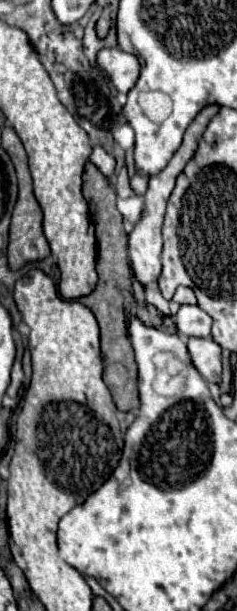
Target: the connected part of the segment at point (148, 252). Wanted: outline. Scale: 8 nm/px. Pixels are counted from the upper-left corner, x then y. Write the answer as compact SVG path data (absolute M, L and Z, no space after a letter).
M212 104L212 106L206 106L196 118L194 122L188 126L186 134L184 134L184 142L182 146L174 152L174 156L170 158L170 162L166 164L166 168L158 174L154 174L150 178L150 184L148 184L148 190L144 194L144 214L140 218L140 222L134 226L134 230L130 232L128 236L128 256L132 260L132 270L134 270L134 276L142 282L142 284L150 284L152 280L156 280L160 276L160 270L162 270L162 264L160 256L162 254L162 222L164 222L164 214L166 214L166 202L172 194L172 188L174 188L174 182L176 182L176 176L182 172L182 168L188 164L188 160L194 156L196 148L198 148L198 142L208 126L208 122L212 120L212 116L220 110L218 104Z

